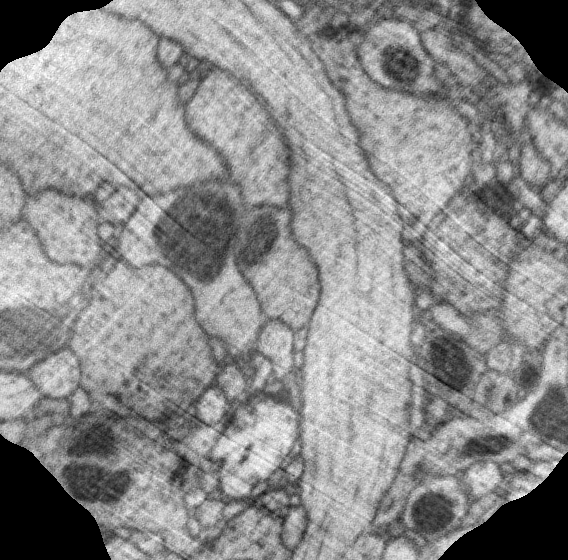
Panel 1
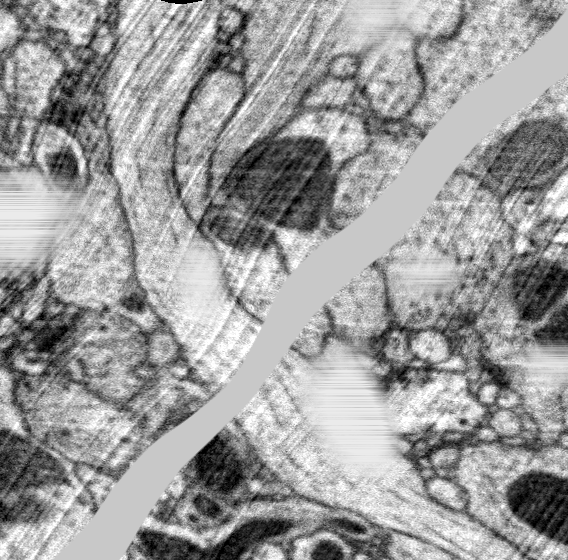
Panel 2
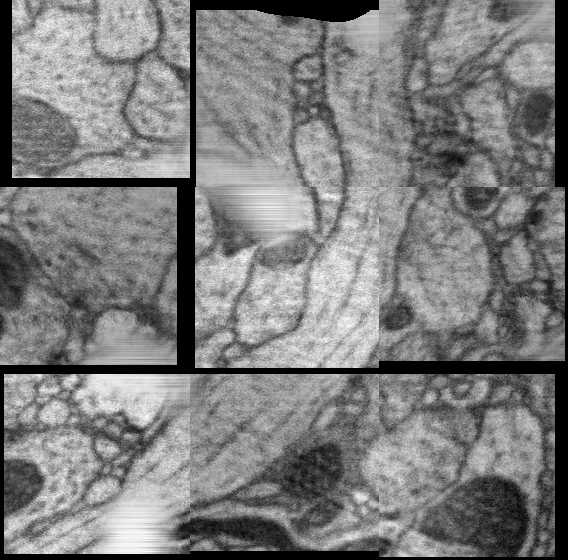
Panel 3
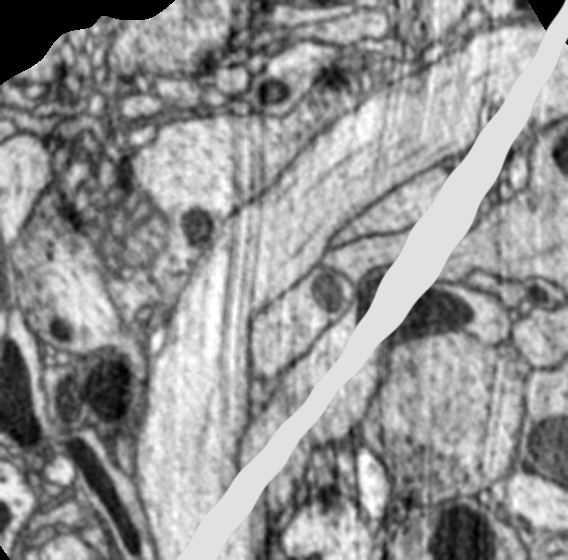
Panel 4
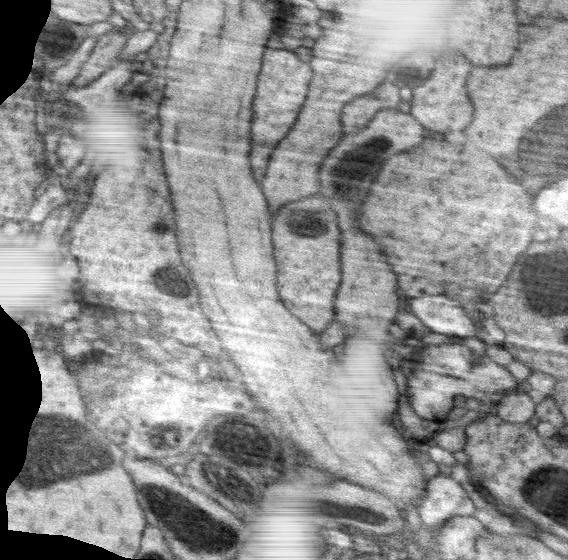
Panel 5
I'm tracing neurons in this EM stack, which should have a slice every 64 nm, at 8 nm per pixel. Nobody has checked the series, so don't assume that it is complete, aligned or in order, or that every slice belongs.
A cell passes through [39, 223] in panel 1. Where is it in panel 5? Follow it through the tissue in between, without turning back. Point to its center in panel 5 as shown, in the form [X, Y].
[442, 104]

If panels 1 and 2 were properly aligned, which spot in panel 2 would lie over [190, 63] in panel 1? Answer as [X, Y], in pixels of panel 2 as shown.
[219, 52]

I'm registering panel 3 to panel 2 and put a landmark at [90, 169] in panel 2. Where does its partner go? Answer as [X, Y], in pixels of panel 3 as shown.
[445, 195]

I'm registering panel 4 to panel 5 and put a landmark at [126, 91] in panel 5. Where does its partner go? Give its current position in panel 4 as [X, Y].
[339, 72]

